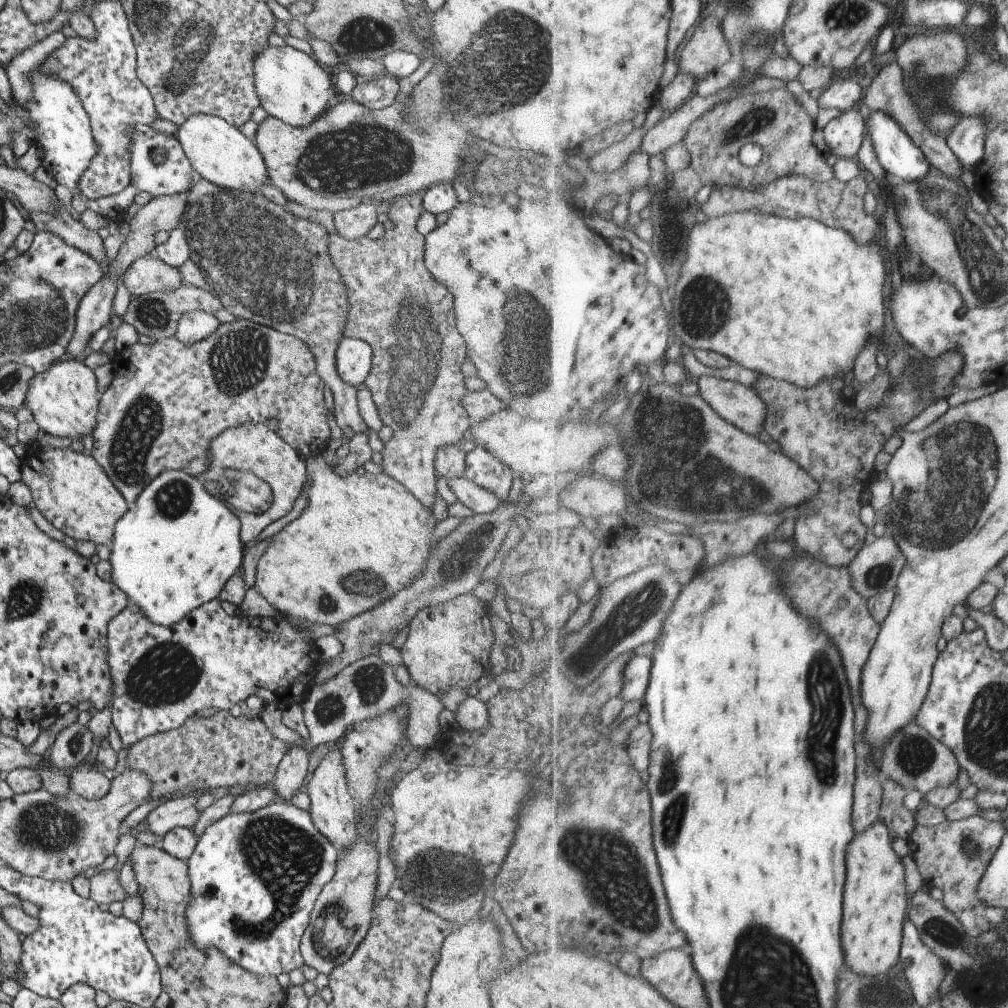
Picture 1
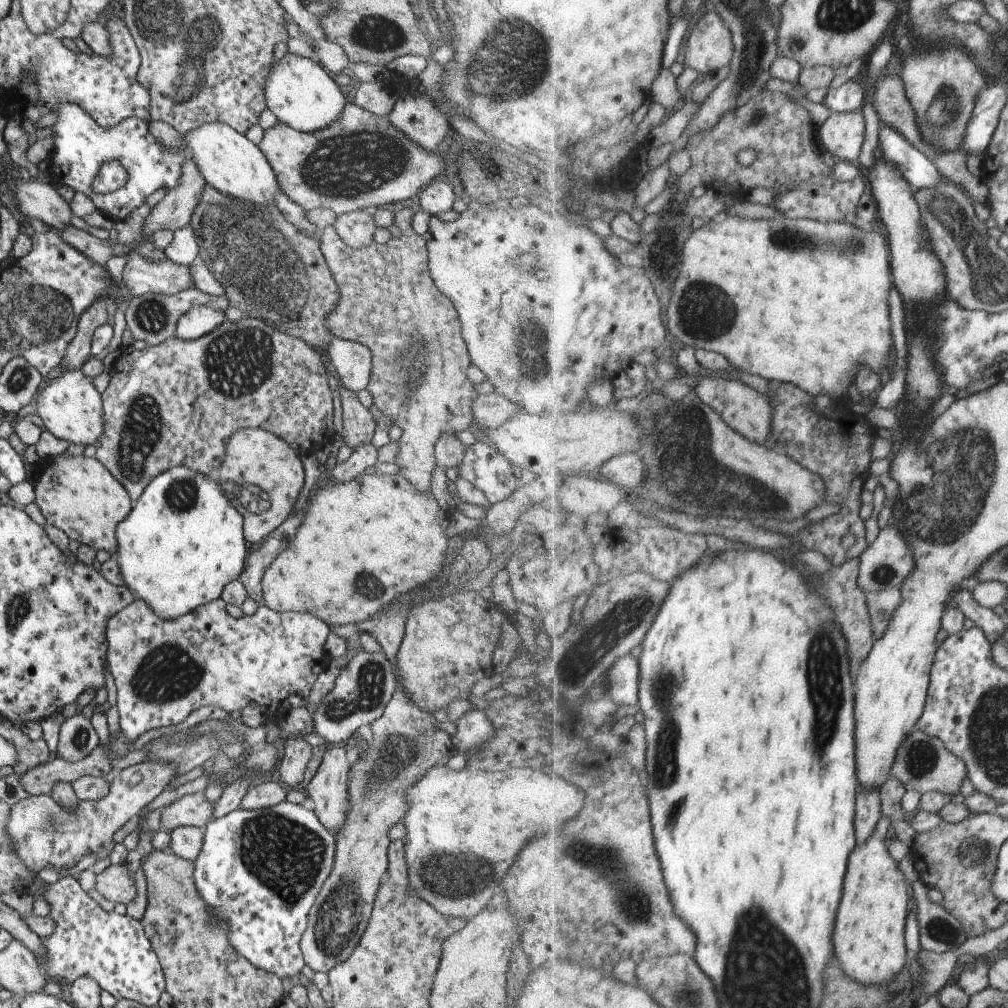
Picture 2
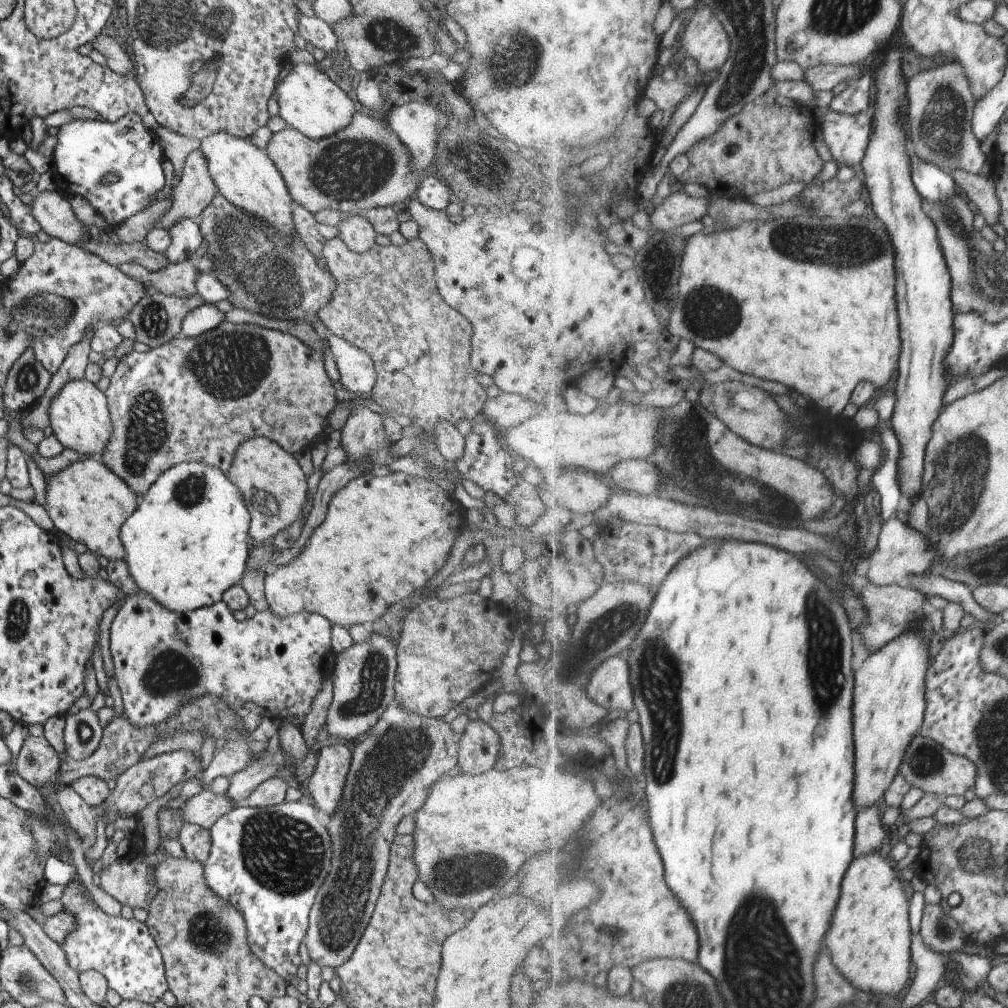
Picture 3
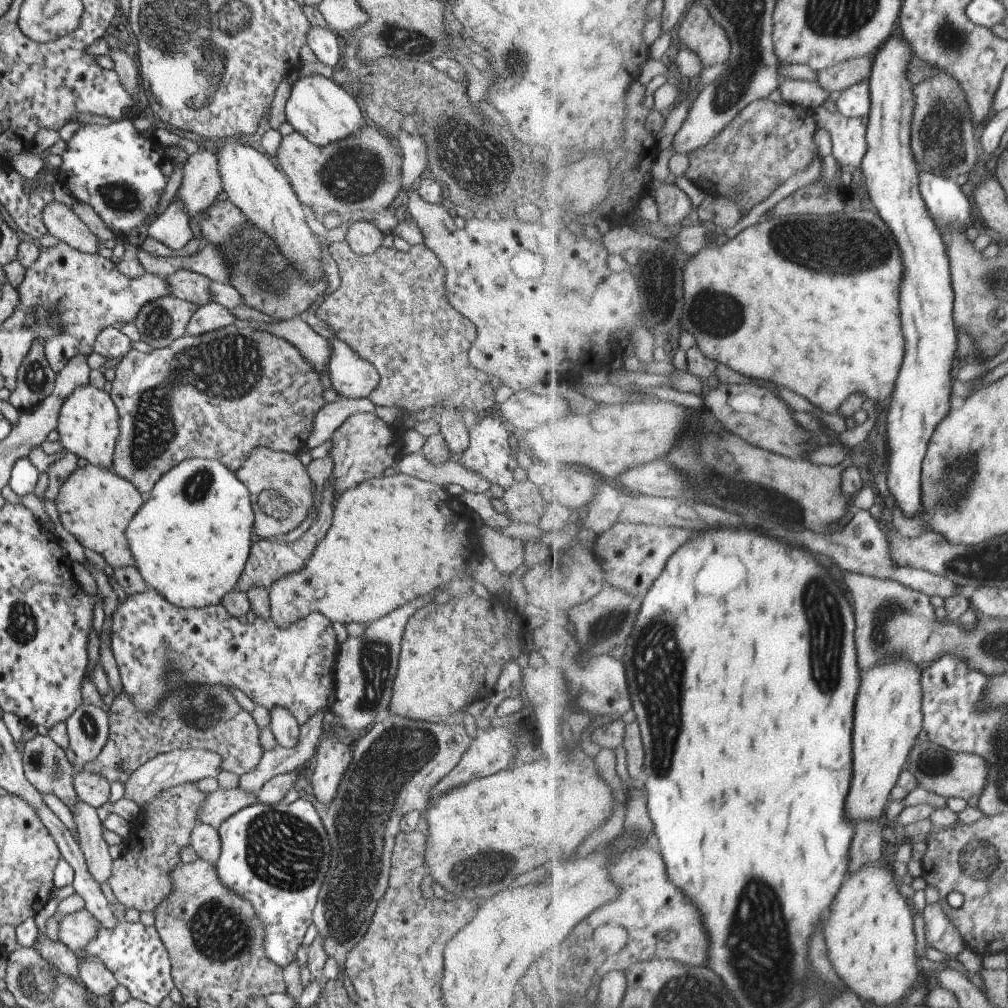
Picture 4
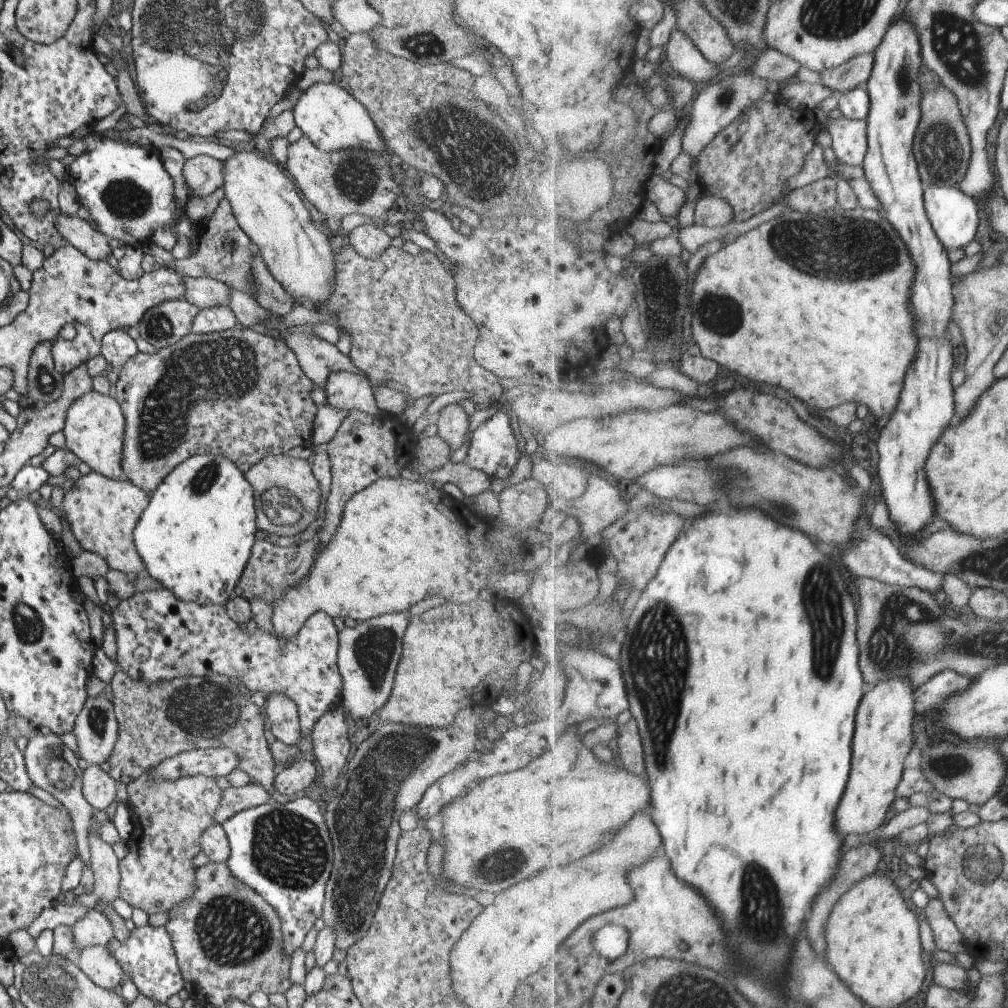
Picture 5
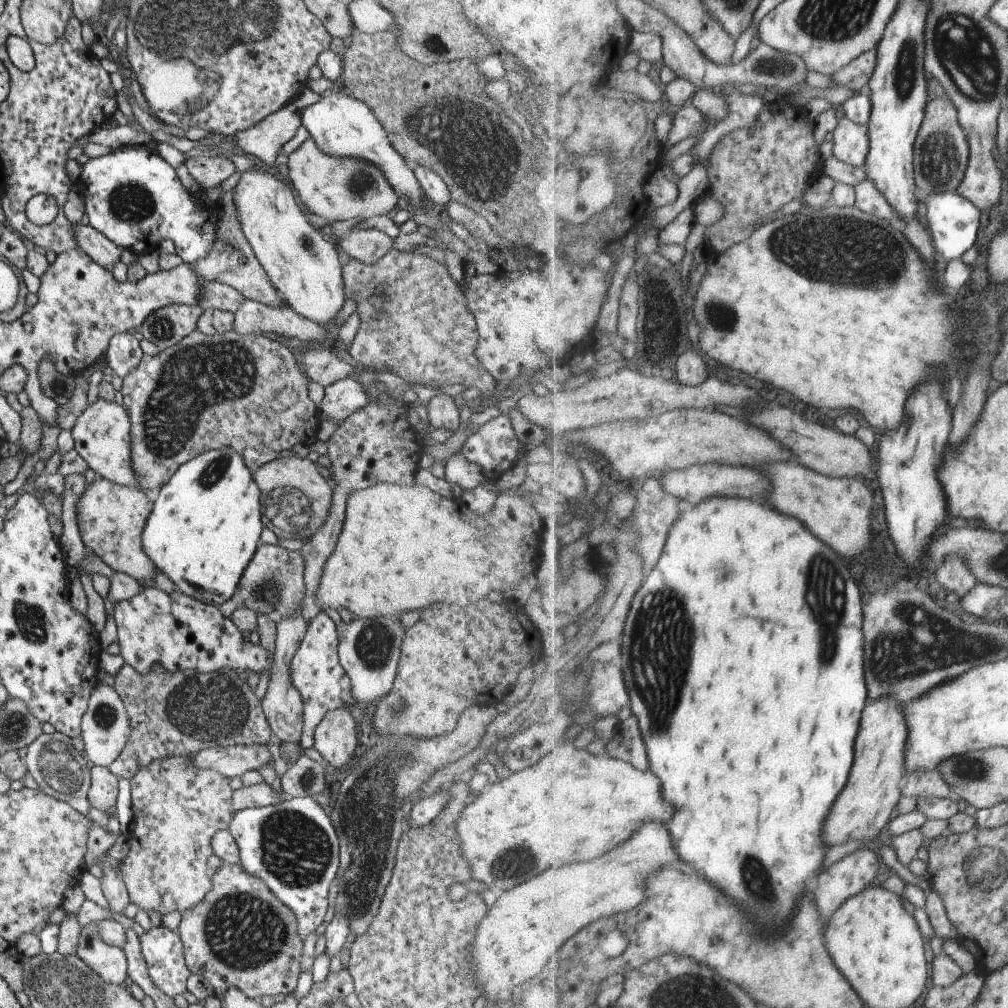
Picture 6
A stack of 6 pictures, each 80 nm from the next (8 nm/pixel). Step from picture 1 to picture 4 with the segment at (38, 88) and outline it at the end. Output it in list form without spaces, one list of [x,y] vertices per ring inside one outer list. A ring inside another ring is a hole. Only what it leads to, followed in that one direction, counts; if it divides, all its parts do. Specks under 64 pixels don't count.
[[[120,119],[107,126],[81,124],[65,143],[65,150],[59,155],[61,164],[57,170],[56,182],[65,186],[73,199],[91,206],[93,212],[116,237],[129,234],[133,228],[139,228],[143,222],[153,218],[157,202],[168,182],[168,178],[163,176],[160,168],[165,160],[165,152],[155,139],[137,131],[133,127],[133,120]]]

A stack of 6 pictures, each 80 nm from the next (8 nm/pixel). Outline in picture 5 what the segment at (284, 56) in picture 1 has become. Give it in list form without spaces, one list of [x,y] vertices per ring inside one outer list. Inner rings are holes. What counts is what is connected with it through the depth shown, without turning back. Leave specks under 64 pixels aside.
[[[316,82],[301,90],[291,109],[291,116],[293,116],[293,124],[301,130],[302,136],[322,152],[357,148],[357,150],[369,150],[379,154],[388,153],[367,110],[353,96],[331,82]]]

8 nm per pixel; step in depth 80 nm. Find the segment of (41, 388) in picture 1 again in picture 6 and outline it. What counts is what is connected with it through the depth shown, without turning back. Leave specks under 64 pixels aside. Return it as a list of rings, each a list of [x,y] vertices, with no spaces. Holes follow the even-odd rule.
[[[97,398],[93,403],[87,404],[87,408],[77,416],[73,428],[69,431],[73,440],[73,450],[95,475],[114,484],[137,485],[129,458],[129,418],[123,407],[114,401]]]

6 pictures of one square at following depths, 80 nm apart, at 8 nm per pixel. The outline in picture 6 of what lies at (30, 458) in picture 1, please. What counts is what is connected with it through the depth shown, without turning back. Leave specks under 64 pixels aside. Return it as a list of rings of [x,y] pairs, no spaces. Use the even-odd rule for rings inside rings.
[[[95,475],[91,483],[86,484],[83,493],[75,503],[75,519],[77,520],[77,531],[83,544],[85,552],[97,556],[111,570],[125,574],[136,580],[151,580],[156,574],[157,568],[153,562],[143,554],[141,550],[141,530],[145,526],[145,520],[151,512],[152,504],[147,500],[145,494],[136,485],[124,486],[104,480]]]

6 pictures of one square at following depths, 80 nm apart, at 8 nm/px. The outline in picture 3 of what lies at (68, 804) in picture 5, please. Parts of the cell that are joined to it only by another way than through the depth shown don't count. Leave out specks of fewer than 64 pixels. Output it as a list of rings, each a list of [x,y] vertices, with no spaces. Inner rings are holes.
[[[28,735],[19,748],[15,770],[23,780],[39,789],[56,782],[56,774],[64,756],[60,756],[45,737]]]

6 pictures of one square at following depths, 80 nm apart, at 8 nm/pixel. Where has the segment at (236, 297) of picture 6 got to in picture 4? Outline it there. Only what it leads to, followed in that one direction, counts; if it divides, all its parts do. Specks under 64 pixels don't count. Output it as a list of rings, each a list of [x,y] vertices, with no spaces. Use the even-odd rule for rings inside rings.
[[[179,268],[171,276],[165,276],[171,296],[180,300],[191,302],[197,307],[211,303],[211,296],[207,292],[209,280],[205,276],[200,276],[191,270]]]

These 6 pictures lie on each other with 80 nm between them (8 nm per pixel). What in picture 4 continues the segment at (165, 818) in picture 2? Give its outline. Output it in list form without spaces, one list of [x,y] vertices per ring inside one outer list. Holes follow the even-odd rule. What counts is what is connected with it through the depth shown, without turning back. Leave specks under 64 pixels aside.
[[[237,787],[232,790],[217,789],[205,794],[205,802],[197,810],[197,820],[201,825],[217,829],[225,818],[237,810],[255,804],[255,793],[243,792]]]

